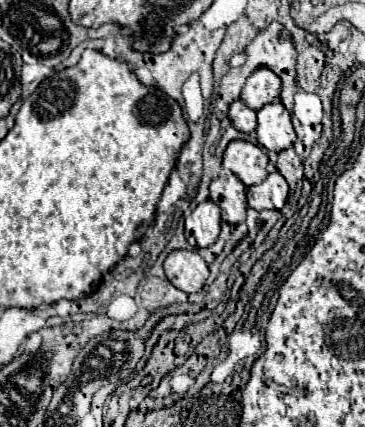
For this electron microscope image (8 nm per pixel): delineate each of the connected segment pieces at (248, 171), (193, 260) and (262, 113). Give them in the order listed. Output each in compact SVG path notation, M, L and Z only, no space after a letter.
M233 140L223 154L223 168L231 170L245 186L261 184L267 176L267 164L265 150L247 140Z
M173 250L163 262L163 270L169 282L183 292L199 292L209 278L209 268L195 250Z
M281 102L265 104L259 112L259 126L257 126L257 142L271 150L281 152L293 146L295 142L295 130L291 124L291 114Z

